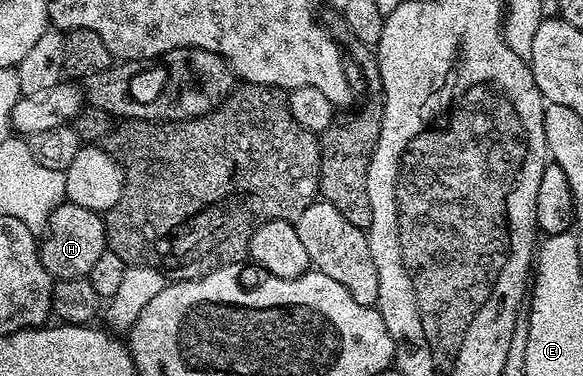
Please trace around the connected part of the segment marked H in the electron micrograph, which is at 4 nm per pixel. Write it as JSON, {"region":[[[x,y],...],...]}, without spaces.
{"region":[[[63,201],[50,213],[48,226],[43,230],[38,246],[42,265],[53,280],[88,276],[108,246],[101,212]]]}

